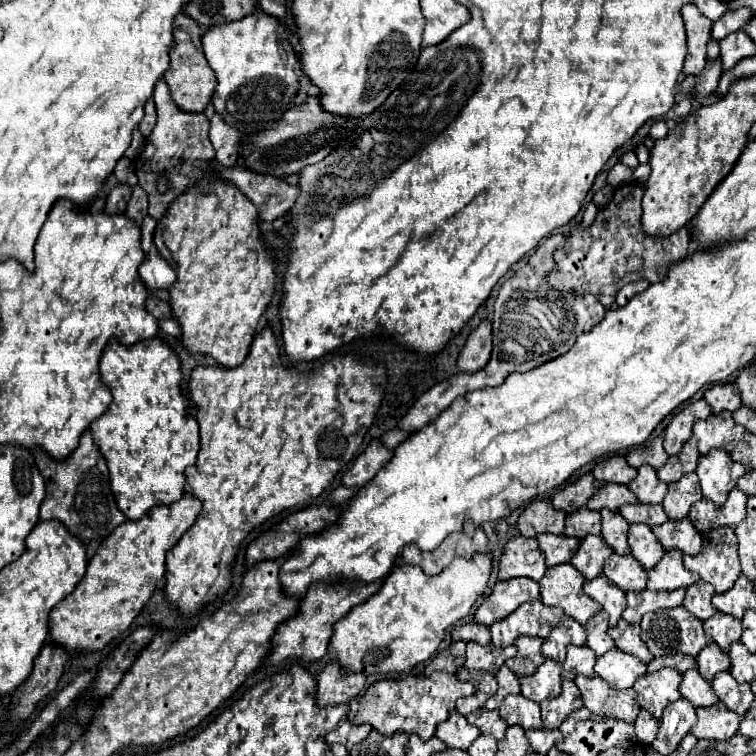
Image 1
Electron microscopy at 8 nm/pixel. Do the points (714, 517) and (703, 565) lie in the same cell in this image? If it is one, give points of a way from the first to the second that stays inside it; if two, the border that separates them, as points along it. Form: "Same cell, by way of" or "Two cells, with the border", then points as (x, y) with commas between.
Two cells, with the border (703, 536), (712, 529), (719, 529), (722, 527), (735, 528)

